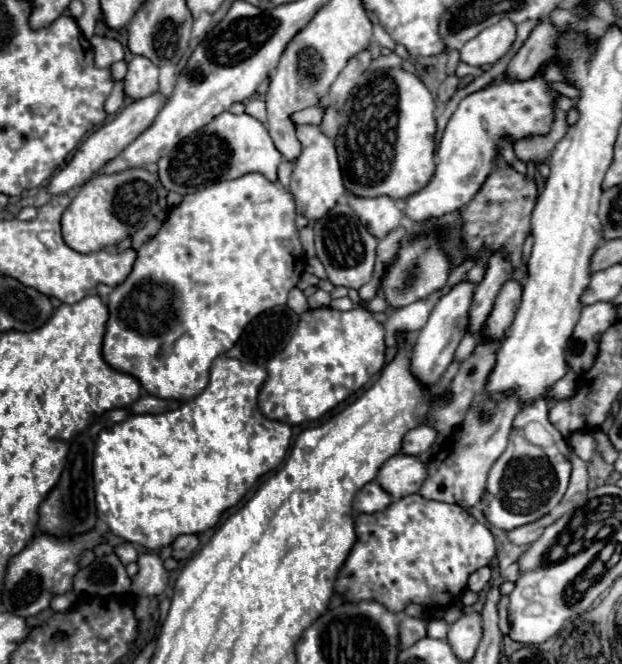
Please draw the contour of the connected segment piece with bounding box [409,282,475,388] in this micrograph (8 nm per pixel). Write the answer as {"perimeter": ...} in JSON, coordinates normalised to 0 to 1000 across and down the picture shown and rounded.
{"perimeter":[[[738,425],[722,443],[715,443],[696,464],[693,482],[670,500],[667,518],[661,524],[658,536],[658,557],[661,563],[686,584],[693,584],[719,557],[719,551],[728,545],[732,524],[738,521],[748,497],[751,497],[751,470],[757,464],[757,446],[764,440],[764,428],[744,428]]]}

